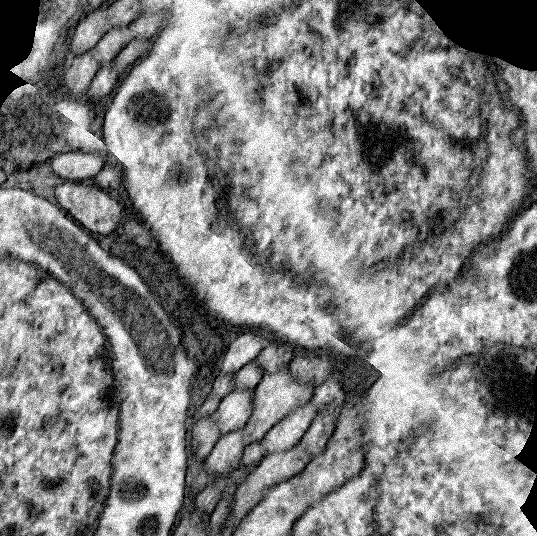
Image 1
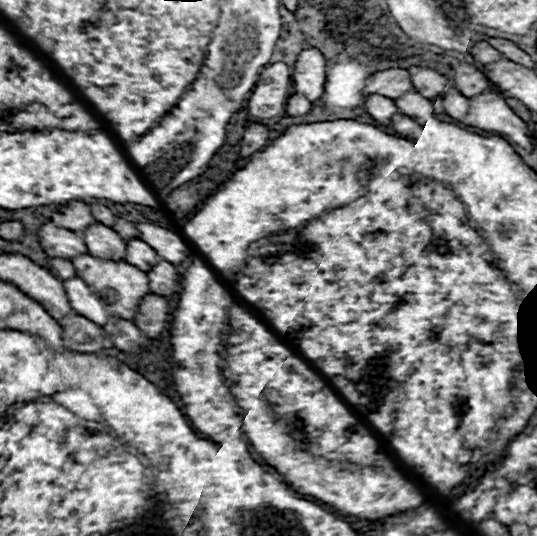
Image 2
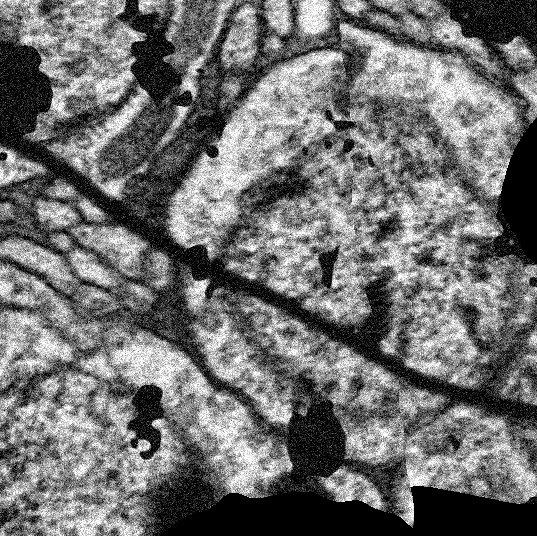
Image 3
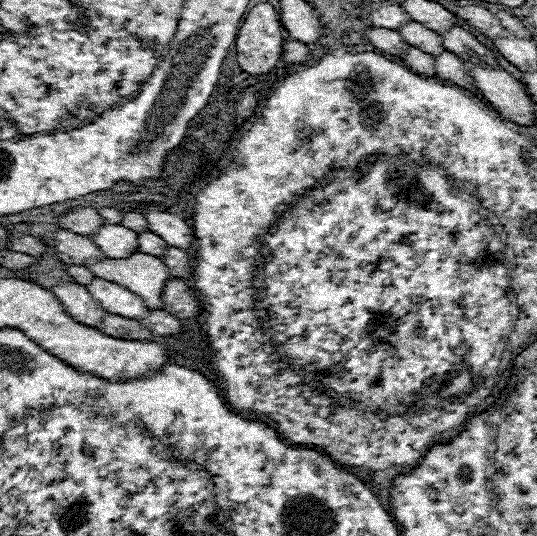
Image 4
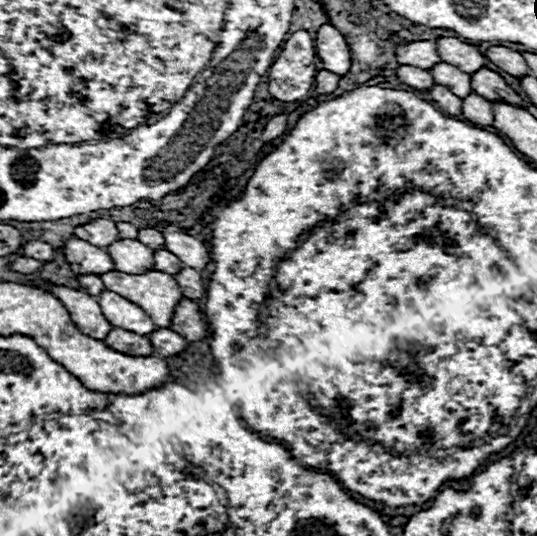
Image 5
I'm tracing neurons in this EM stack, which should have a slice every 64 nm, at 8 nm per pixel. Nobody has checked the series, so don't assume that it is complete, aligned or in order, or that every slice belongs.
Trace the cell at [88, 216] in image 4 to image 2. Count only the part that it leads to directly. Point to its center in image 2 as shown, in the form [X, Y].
[75, 217]

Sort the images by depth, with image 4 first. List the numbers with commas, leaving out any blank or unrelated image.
4, 5, 1, 3, 2

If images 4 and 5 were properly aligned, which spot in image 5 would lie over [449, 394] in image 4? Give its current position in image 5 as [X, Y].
[467, 431]

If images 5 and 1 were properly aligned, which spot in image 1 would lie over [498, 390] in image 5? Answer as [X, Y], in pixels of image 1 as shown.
[427, 65]

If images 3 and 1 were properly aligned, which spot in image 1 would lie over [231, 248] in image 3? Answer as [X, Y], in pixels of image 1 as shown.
[258, 257]

